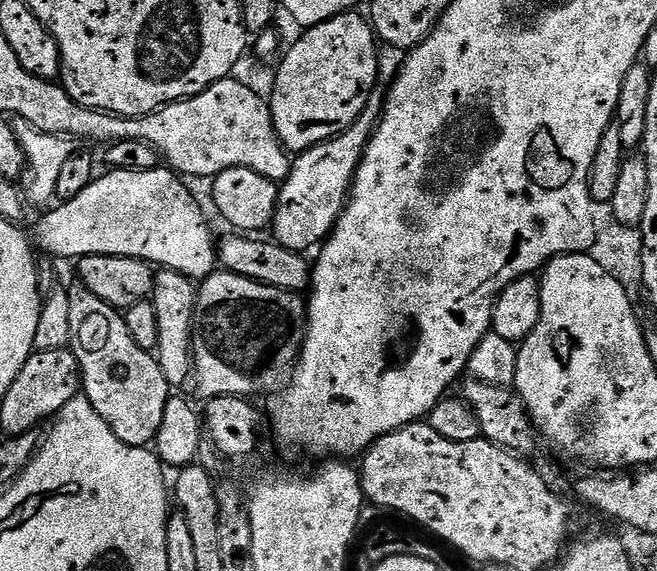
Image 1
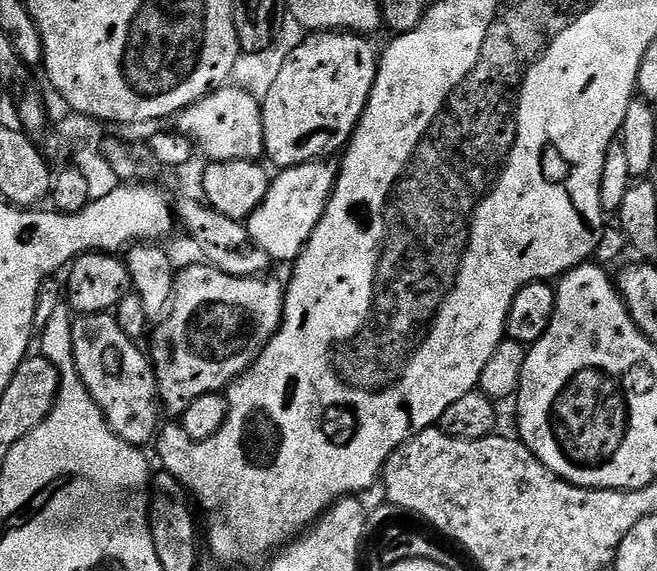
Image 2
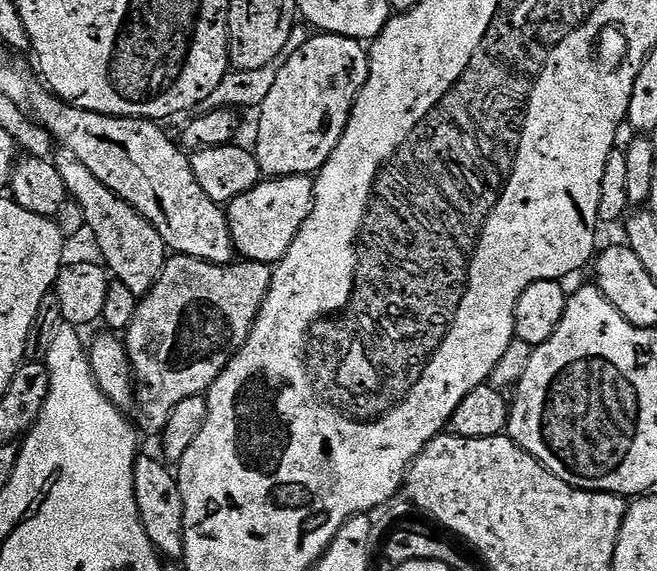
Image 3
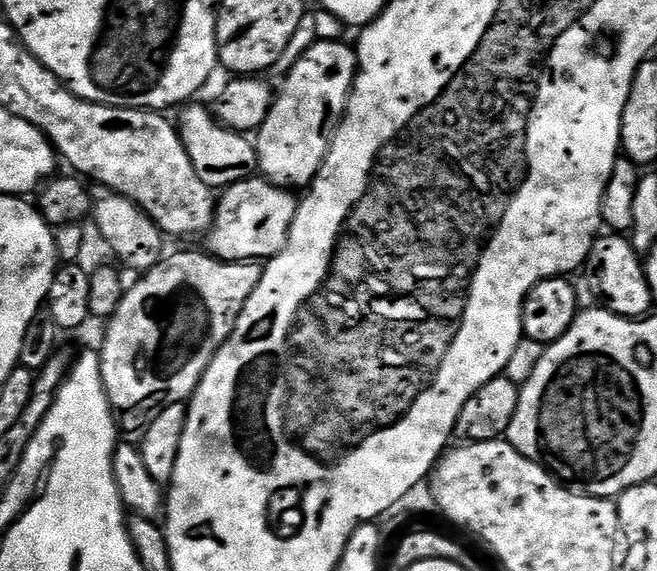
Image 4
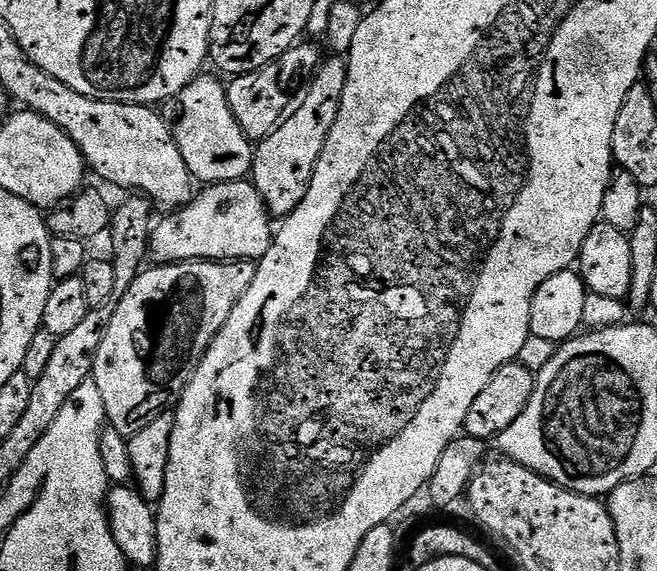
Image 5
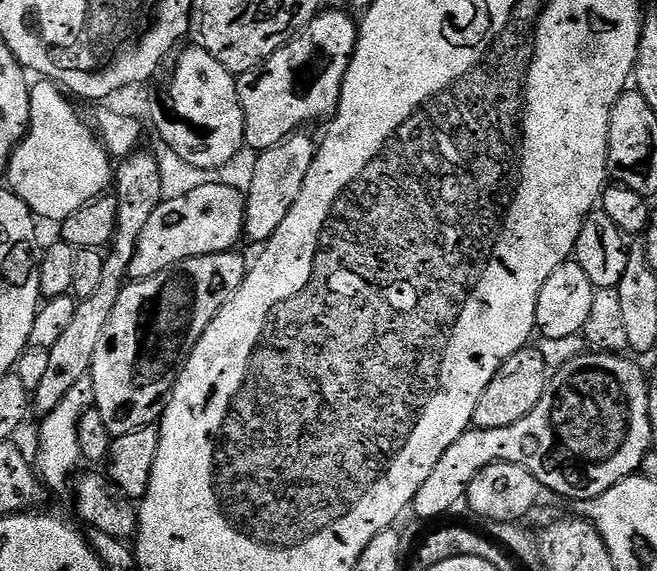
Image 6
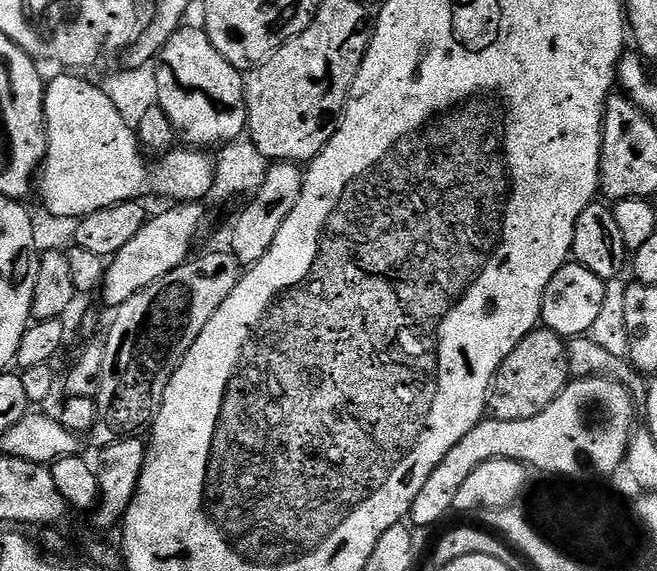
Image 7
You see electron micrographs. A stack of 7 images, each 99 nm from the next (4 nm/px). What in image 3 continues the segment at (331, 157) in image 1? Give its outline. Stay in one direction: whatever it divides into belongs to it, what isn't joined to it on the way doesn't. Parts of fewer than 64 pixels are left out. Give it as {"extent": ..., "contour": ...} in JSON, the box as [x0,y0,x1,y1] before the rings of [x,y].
{"extent":[227,175,316,266],"contour":[[[311,175],[261,179],[250,191],[235,196],[227,205],[233,249],[239,255],[241,252],[244,260],[269,266],[279,264],[290,250],[298,230],[302,230],[315,198],[316,190]]]}

